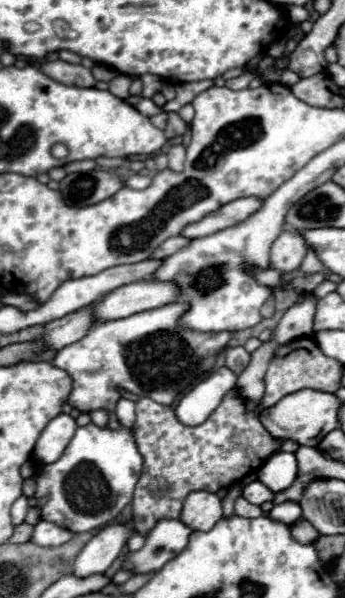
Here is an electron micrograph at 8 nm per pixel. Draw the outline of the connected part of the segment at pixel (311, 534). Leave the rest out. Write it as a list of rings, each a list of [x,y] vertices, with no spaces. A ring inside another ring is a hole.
[[[298,519],[296,523],[292,523],[292,525],[290,525],[290,533],[292,533],[292,537],[294,537],[298,543],[304,543],[304,545],[316,543],[318,537],[320,537],[320,533],[318,533],[306,519]]]

